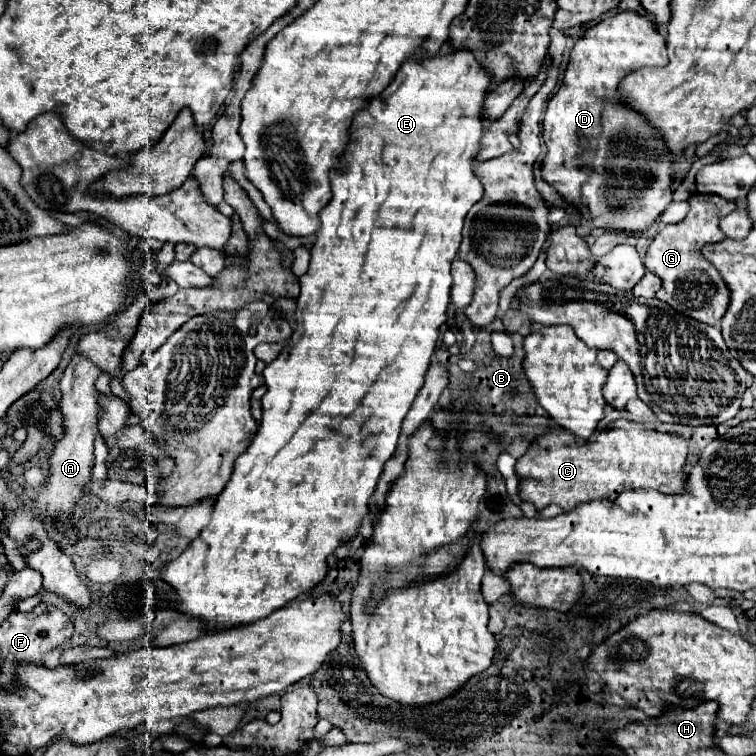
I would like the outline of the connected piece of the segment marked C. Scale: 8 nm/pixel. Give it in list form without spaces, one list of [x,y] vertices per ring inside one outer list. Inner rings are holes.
[[[627,423],[627,427],[607,429],[601,431],[597,439],[591,443],[576,443],[574,435],[562,431],[549,431],[529,445],[527,453],[517,461],[515,471],[519,475],[519,497],[523,501],[533,501],[533,505],[541,511],[547,505],[555,503],[561,505],[565,511],[571,511],[579,503],[593,501],[593,499],[613,499],[623,489],[643,489],[651,487],[661,493],[681,493],[685,489],[687,473],[685,473],[685,459],[687,459],[687,441],[679,435],[659,433],[659,431],[645,431],[635,423]]]

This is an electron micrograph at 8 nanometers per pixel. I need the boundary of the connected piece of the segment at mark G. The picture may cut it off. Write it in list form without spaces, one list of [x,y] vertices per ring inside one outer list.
[[[695,193],[689,199],[689,205],[691,209],[681,223],[665,225],[665,229],[651,241],[643,265],[663,283],[663,289],[659,289],[655,295],[659,301],[665,301],[675,311],[693,317],[701,323],[719,325],[719,319],[723,317],[729,305],[729,289],[727,285],[723,285],[717,269],[713,269],[713,265],[709,265],[709,261],[701,257],[701,247],[705,243],[717,243],[725,239],[725,235],[719,229],[719,221],[721,217],[737,209],[737,205],[717,195],[703,195],[703,193]]]

